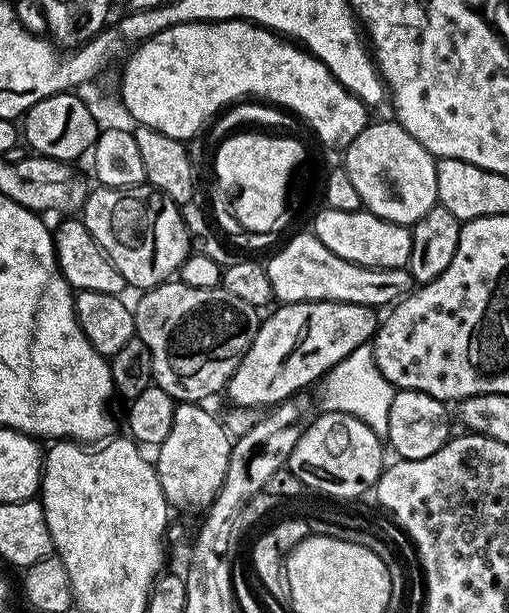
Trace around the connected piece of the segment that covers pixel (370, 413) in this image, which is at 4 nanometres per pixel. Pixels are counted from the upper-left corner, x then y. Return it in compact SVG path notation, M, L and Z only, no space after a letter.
M370 345L357 348L345 356L322 379L324 411L332 414L352 414L361 419L381 440L386 439L389 432L389 404L393 404L396 387L392 386L385 376L381 376L381 368L377 368L375 356Z

